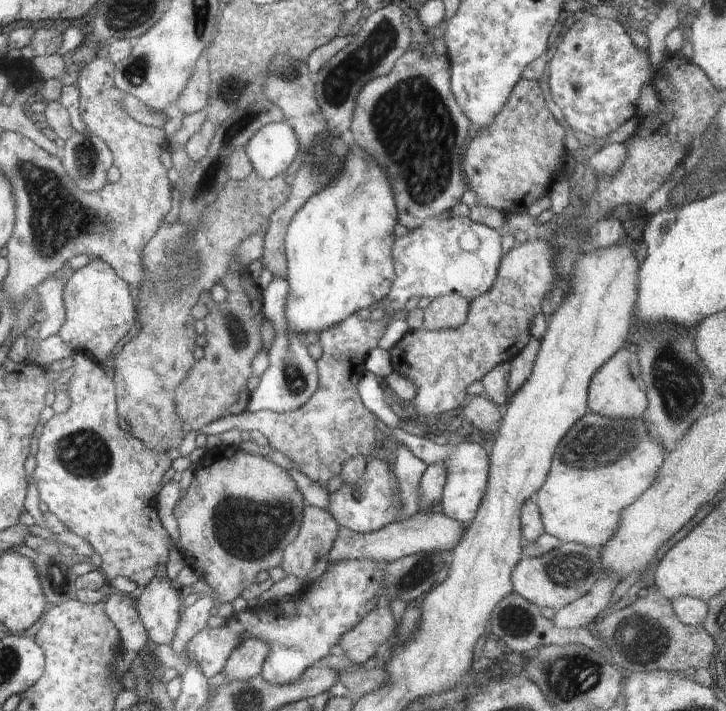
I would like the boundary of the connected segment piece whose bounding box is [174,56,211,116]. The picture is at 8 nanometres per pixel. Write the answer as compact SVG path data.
M202 56L196 62L196 66L188 79L186 88L174 102L176 108L184 112L184 116L206 110L209 101L210 81L210 66L208 66L208 60Z

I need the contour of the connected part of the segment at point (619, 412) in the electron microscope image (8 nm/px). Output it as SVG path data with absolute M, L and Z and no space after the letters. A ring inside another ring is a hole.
M628 350L618 351L592 377L588 389L589 410L599 415L612 416L612 418L642 419L648 404L646 389L645 382L641 377L638 356Z

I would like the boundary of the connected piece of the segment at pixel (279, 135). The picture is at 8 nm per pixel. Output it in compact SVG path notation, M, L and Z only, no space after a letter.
M285 121L259 128L245 146L253 170L266 180L283 174L300 151L294 129Z

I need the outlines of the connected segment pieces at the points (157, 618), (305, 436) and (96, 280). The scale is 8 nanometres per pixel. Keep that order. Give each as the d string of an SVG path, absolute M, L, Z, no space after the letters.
M154 577L135 595L136 607L154 645L170 645L178 628L183 604L169 578Z
M354 313L329 329L320 331L319 341L323 353L317 364L318 388L298 410L277 413L268 409L258 412L244 411L211 422L202 429L206 434L222 434L228 429L240 432L258 430L268 438L274 451L281 452L291 460L291 466L308 476L318 486L326 487L331 476L340 476L343 464L356 457L370 458L370 452L378 444L376 440L376 417L364 406L358 392L358 383L366 371L366 356L378 347L385 333L385 323L365 321Z
M90 258L66 280L63 305L65 321L57 333L76 354L86 355L98 364L107 360L109 354L115 350L116 344L137 323L130 287L102 259Z

